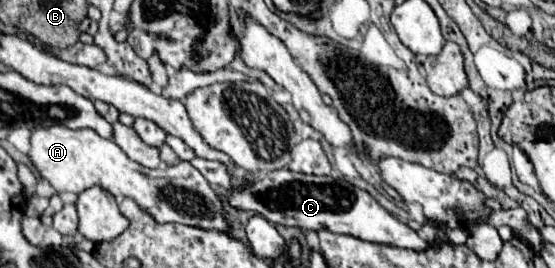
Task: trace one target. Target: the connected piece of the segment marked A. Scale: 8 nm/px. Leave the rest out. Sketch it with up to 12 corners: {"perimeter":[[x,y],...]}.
{"perimeter":[[33,128],[57,190],[101,186],[157,222],[219,228],[223,204],[189,162],[145,168],[91,128]]}

